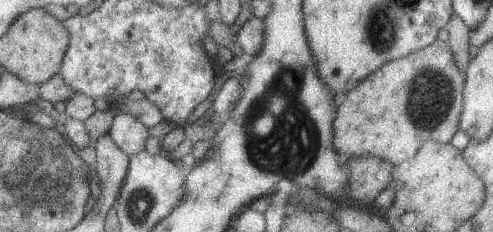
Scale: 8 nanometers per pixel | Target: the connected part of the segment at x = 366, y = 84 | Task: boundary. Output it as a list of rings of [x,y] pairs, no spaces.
[[[437,39],[429,46],[390,60],[355,83],[336,101],[336,117],[332,122],[334,149],[343,157],[371,155],[387,161],[394,167],[411,162],[422,145],[421,141],[433,139],[437,143],[447,143],[453,137],[461,113],[463,85],[464,73],[457,68],[447,42]]]

